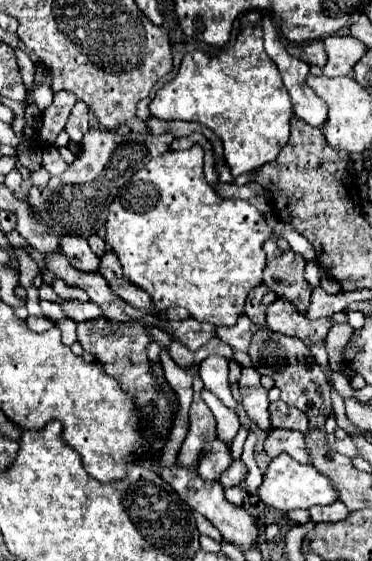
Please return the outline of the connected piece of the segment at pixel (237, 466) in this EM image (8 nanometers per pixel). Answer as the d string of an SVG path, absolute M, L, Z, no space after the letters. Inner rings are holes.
M235 460L231 462L231 466L221 474L221 484L225 488L229 486L239 486L247 476L247 466L241 462L241 460Z

